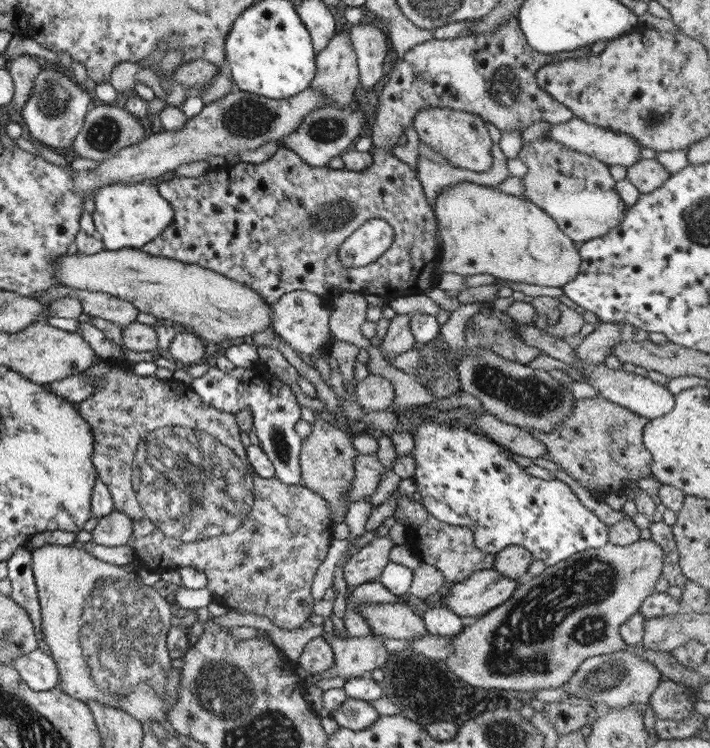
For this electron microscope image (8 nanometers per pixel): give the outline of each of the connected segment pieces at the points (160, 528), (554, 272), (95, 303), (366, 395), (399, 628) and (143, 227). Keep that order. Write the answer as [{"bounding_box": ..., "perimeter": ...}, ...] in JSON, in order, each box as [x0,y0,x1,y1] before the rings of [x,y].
[{"bounding_box":[76,360,335,630],"perimeter":[[[104,360],[102,363],[94,362],[94,364],[90,365],[88,369],[86,369],[83,374],[89,374],[93,380],[95,380],[95,393],[91,394],[85,401],[79,403],[76,407],[78,407],[78,414],[80,414],[85,421],[89,424],[90,429],[92,429],[92,435],[94,435],[94,452],[92,453],[91,459],[93,465],[95,466],[98,479],[100,479],[108,488],[112,497],[112,500],[115,504],[115,510],[120,511],[121,513],[127,514],[133,520],[133,536],[129,538],[129,541],[126,545],[131,546],[135,550],[136,558],[140,566],[144,568],[148,568],[150,570],[157,571],[168,571],[168,570],[176,570],[179,567],[194,567],[196,570],[203,572],[207,576],[207,587],[209,591],[213,594],[214,600],[219,604],[225,606],[228,609],[240,609],[247,610],[248,612],[254,612],[259,615],[264,615],[266,618],[269,618],[276,626],[279,626],[280,629],[283,630],[293,630],[298,629],[299,626],[308,618],[310,618],[312,614],[312,608],[314,604],[314,600],[311,595],[312,588],[312,580],[314,580],[314,575],[316,574],[316,570],[320,564],[322,564],[323,560],[326,558],[328,548],[330,548],[330,542],[333,539],[332,536],[332,527],[335,525],[333,519],[333,510],[329,505],[329,502],[321,497],[321,494],[315,493],[313,490],[307,489],[302,486],[302,484],[284,484],[277,480],[276,477],[272,477],[269,479],[262,478],[258,476],[253,469],[253,466],[248,462],[247,452],[245,451],[244,445],[242,445],[241,432],[238,428],[238,423],[236,421],[235,415],[232,413],[225,413],[211,406],[208,406],[195,392],[191,386],[187,386],[182,381],[178,381],[176,379],[166,379],[160,380],[156,377],[156,375],[150,376],[139,376],[134,373],[132,370],[132,366],[129,362],[126,361],[111,361]]]},{"bounding_box":[434,181,581,288],"perimeter":[[[463,181],[442,190],[434,202],[434,210],[443,244],[436,277],[444,273],[456,273],[463,277],[492,274],[496,279],[564,288],[579,273],[581,256],[573,240],[537,204],[522,197],[508,196],[497,187]]]},{"bounding_box":[76,289,139,329],"perimeter":[[[76,289],[77,299],[82,303],[84,318],[98,316],[110,320],[123,329],[136,321],[139,310],[130,302],[112,297],[106,293],[96,293]]]},{"bounding_box":[355,373,394,411],"perimeter":[[[369,373],[357,383],[356,395],[355,400],[366,411],[388,410],[394,400],[394,386],[385,377]]]},{"bounding_box":[359,603,428,640],"perimeter":[[[364,603],[359,606],[359,614],[367,620],[373,634],[383,639],[416,640],[428,634],[421,614],[406,603]]]},{"bounding_box":[93,181,174,250],"perimeter":[[[155,181],[136,184],[112,184],[98,188],[93,196],[93,222],[97,236],[105,244],[106,250],[140,249],[170,226],[174,210],[157,190]]]}]

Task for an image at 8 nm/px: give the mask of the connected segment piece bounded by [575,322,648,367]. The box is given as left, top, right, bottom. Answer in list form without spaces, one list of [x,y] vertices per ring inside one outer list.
[[[599,322],[592,333],[575,348],[583,367],[600,364],[611,354],[611,348],[619,342],[640,342],[648,338],[641,328],[624,323]]]

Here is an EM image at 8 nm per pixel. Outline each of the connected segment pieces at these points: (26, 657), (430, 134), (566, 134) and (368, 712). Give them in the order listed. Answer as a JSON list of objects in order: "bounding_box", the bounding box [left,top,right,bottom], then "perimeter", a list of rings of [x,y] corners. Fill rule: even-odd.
[{"bounding_box":[12,648,59,691],"perimeter":[[[38,648],[14,659],[12,667],[32,690],[50,691],[59,684],[59,672],[54,660]]]},{"bounding_box":[413,107,493,173],"perimeter":[[[426,107],[413,118],[413,127],[418,133],[421,144],[444,156],[452,167],[476,173],[488,171],[493,166],[492,139],[486,123],[478,115],[457,111],[451,108]]]},{"bounding_box":[544,116,642,168],"perimeter":[[[573,116],[568,122],[551,124],[544,137],[553,138],[556,142],[567,146],[568,149],[591,156],[608,167],[618,165],[628,168],[641,159],[642,148],[635,138],[609,128],[600,128],[595,124],[584,122],[576,116]]]},{"bounding_box":[317,698,379,730],"perimeter":[[[346,698],[332,714],[324,707],[317,714],[320,718],[330,717],[336,720],[339,726],[350,730],[366,730],[379,718],[378,712],[370,703],[356,698]]]}]

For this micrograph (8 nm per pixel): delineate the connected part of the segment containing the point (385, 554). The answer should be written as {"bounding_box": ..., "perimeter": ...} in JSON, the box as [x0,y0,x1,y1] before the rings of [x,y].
{"bounding_box":[343,535,394,589],"perimeter":[[[387,535],[375,537],[356,550],[343,566],[343,577],[351,589],[378,580],[384,567],[391,561],[390,551],[394,542]]]}

